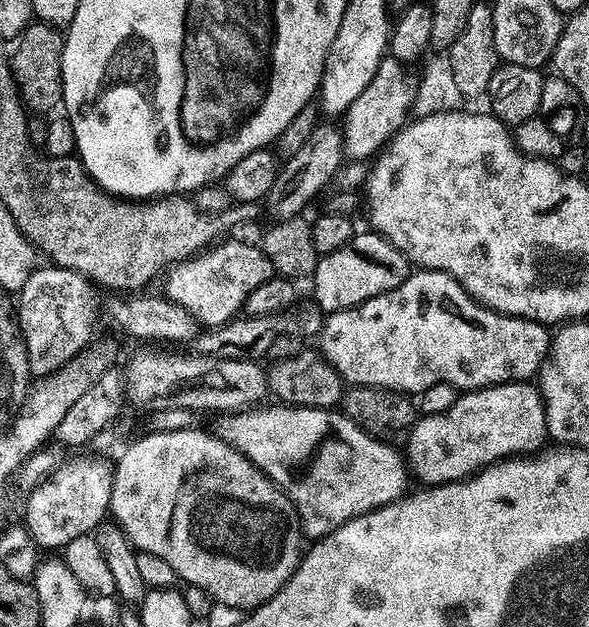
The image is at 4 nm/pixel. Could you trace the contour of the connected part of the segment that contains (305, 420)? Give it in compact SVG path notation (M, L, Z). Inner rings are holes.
M276 406L263 410L245 410L231 417L232 428L222 432L236 451L241 452L251 464L261 468L276 485L288 495L296 507L300 531L309 541L323 540L346 522L362 514L392 504L409 491L410 469L405 457L392 449L391 443L376 439L340 410L327 408L298 408Z

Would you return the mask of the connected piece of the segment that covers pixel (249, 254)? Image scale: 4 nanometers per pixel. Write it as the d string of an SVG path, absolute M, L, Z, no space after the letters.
M231 240L217 243L191 260L173 264L163 277L163 295L176 307L183 308L197 325L219 328L227 324L243 309L250 294L274 275L270 258L266 258L259 246Z

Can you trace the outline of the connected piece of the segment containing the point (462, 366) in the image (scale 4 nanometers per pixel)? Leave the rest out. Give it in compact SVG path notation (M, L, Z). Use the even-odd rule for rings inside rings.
M416 270L394 290L378 294L353 308L331 313L325 319L318 343L324 357L349 385L367 384L370 388L415 394L435 384L453 384L457 390L475 390L491 388L493 384L531 381L548 356L550 332L537 320L506 316L484 307L453 276Z

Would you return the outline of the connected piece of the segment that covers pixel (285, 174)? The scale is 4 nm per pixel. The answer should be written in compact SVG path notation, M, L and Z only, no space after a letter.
M327 122L317 124L314 134L302 146L302 150L291 153L283 161L280 173L276 176L276 181L272 191L268 193L267 203L272 203L272 208L280 218L296 218L300 212L328 183L332 180L332 175L339 173L342 168L340 159L345 159L344 133L339 127L336 128Z

